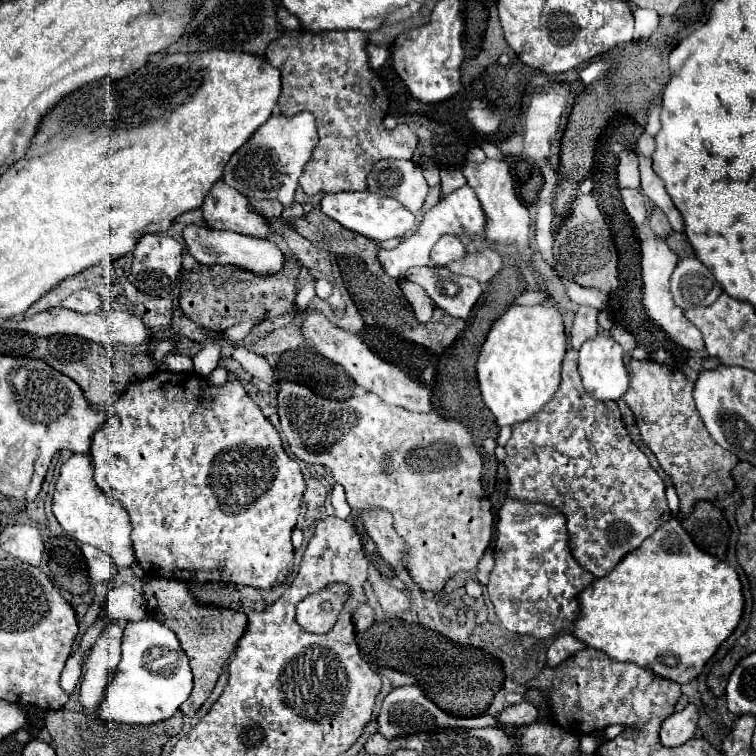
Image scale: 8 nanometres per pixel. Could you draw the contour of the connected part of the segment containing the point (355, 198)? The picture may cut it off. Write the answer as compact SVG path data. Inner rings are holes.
M336 192L336 194L324 194L320 208L324 214L340 222L344 228L354 230L366 238L372 240L390 240L390 238L402 238L416 226L416 216L404 208L398 200L376 196L370 192Z

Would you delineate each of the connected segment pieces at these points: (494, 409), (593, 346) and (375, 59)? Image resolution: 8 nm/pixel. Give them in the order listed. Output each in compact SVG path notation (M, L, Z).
M510 306L490 328L476 360L476 378L484 404L494 414L498 426L512 426L534 416L556 392L560 384L560 366L566 354L566 336L562 336L562 318L556 306Z
M596 336L582 344L578 372L584 390L596 400L620 400L628 390L622 348L612 336Z
M368 44L368 60L370 60L370 66L374 70L378 70L388 58L388 50L382 48L382 46L376 46L376 44Z

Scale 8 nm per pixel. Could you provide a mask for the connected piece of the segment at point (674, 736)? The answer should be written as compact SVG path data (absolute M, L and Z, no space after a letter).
M688 704L682 712L674 712L662 722L660 740L664 746L680 746L694 736L698 724L698 708Z

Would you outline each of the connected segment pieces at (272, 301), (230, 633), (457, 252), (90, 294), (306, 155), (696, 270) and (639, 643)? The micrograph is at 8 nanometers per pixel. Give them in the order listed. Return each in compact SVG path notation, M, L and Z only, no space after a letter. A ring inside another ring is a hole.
M286 256L280 272L274 274L254 274L252 270L244 270L232 264L226 266L206 266L198 272L180 274L182 290L180 290L180 308L186 318L192 322L214 330L224 332L234 324L246 320L274 320L286 314L300 314L296 308L296 282L302 264L294 256Z
M148 576L148 578L144 578L142 592L144 592L144 602L146 602L148 612L156 620L162 620L172 632L176 632L186 656L190 658L190 668L194 674L194 688L192 688L192 694L188 696L188 700L180 706L180 712L184 716L194 716L194 712L200 710L200 708L196 708L196 704L206 702L218 676L222 674L224 662L230 658L230 654L238 646L238 640L244 636L246 626L248 626L248 616L242 610L198 604L194 594L180 580Z
M448 234L443 235L434 244L434 248L430 250L430 258L436 266L446 266L446 264L458 260L464 254L466 254L466 248L464 248L464 244L460 242L460 239Z
M78 290L78 292L70 294L68 298L64 298L60 306L82 312L82 314L98 312L98 310L102 310L102 296L98 296L98 292L94 292L94 290Z
M300 112L294 116L274 114L260 130L254 132L248 144L232 154L230 162L224 168L224 182L248 198L278 200L284 206L290 206L298 188L298 178L310 162L316 144L318 132L314 116L310 112Z
M694 256L678 262L670 278L670 290L674 302L682 310L690 310L696 306L710 306L722 294L722 288L712 276L712 272Z
M674 516L648 536L634 552L626 554L608 576L596 578L586 586L576 600L580 616L574 620L572 634L580 642L606 652L618 662L634 662L640 668L648 668L656 676L678 684L686 684L702 672L718 646L738 626L744 608L742 586L736 570L696 548L680 526L680 520Z

